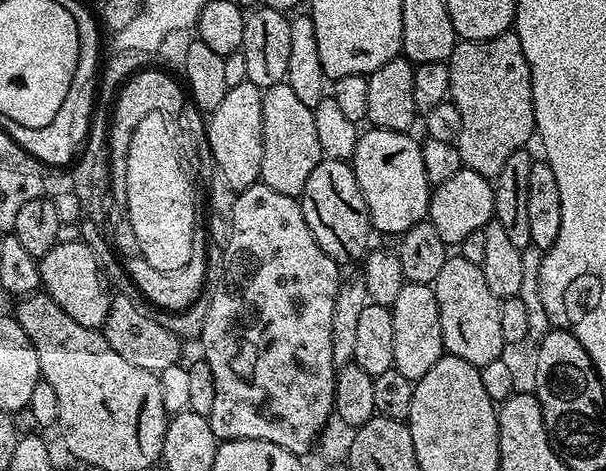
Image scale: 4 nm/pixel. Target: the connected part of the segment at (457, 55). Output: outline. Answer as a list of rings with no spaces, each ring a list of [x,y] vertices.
[[[511,30],[491,40],[462,40],[450,55],[449,99],[460,110],[460,134],[456,147],[462,166],[493,178],[516,150],[526,148],[535,135],[532,78],[524,46]]]

